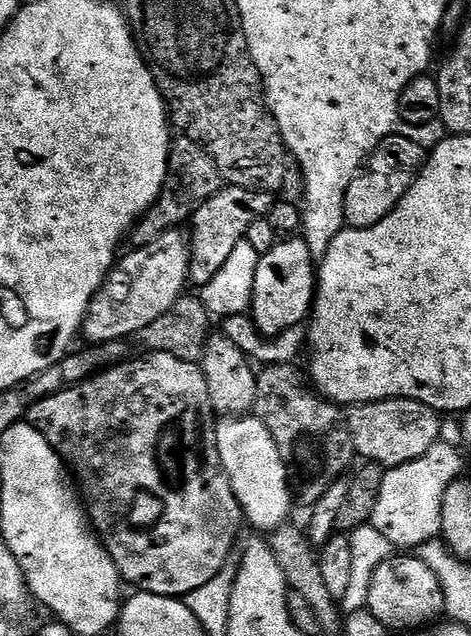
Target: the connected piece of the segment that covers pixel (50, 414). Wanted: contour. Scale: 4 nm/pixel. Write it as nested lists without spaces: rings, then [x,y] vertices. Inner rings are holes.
[[[152,351],[144,354],[144,359],[135,359],[116,363],[81,381],[77,385],[67,387],[63,391],[54,391],[49,397],[37,401],[27,410],[25,420],[56,451],[64,464],[79,478],[78,486],[87,490],[85,510],[91,520],[95,534],[103,540],[103,548],[111,554],[117,565],[124,584],[132,583],[135,591],[148,591],[154,595],[164,595],[178,599],[192,593],[201,585],[208,584],[222,569],[230,551],[240,542],[239,530],[245,527],[243,510],[231,488],[229,477],[221,465],[221,457],[217,453],[217,412],[209,397],[209,381],[205,381],[205,373],[199,363],[190,363],[181,357],[173,357],[167,351]]]

